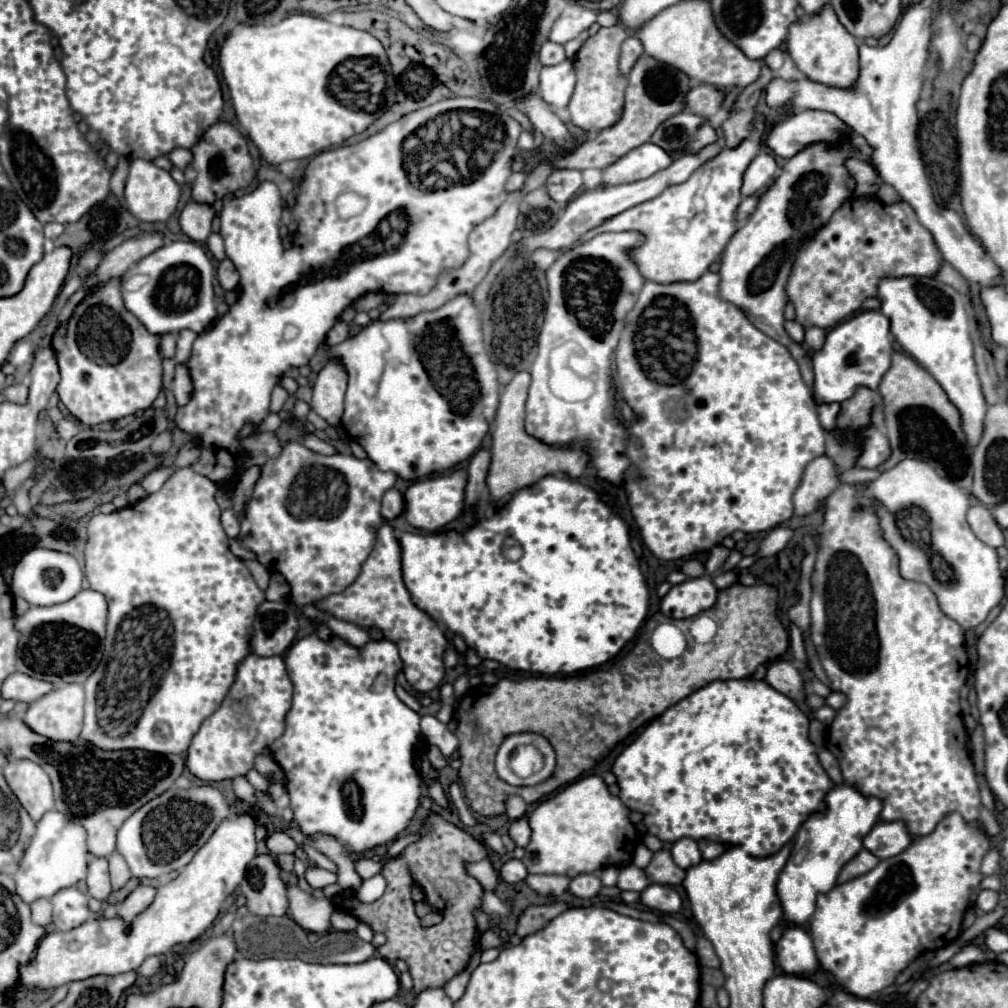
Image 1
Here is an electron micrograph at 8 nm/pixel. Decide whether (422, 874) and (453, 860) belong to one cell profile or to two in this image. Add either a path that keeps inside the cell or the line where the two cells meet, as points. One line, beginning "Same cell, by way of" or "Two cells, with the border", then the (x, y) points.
Same cell, by way of (452, 869)

